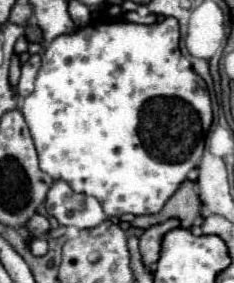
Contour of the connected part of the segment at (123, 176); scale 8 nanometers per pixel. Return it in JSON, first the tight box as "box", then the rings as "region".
{"box":[21,18,213,216],"region":[[[165,18],[163,22],[149,24],[149,26],[131,24],[131,22],[93,22],[75,30],[73,34],[63,34],[55,38],[41,56],[41,68],[35,78],[35,90],[25,98],[21,108],[37,148],[39,168],[47,172],[53,180],[65,180],[75,192],[95,196],[101,202],[103,212],[107,216],[157,214],[171,198],[171,194],[187,180],[187,174],[199,164],[203,154],[205,136],[209,132],[213,114],[211,114],[211,100],[209,100],[209,92],[205,90],[205,82],[201,84],[199,82],[201,78],[191,68],[185,68],[183,64],[183,56],[179,52],[179,24],[175,18]]]}

